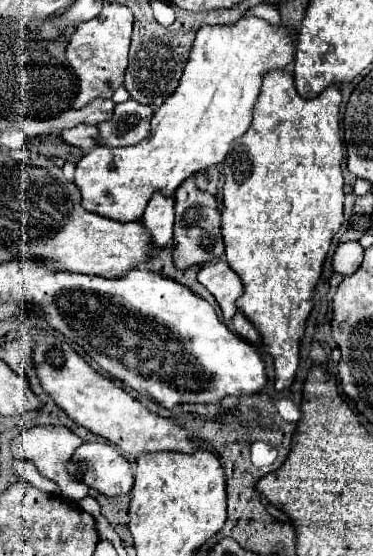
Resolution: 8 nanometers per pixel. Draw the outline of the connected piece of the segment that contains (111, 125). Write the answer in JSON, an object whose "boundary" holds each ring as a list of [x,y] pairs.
{"boundary":[[[133,99],[115,105],[113,117],[97,125],[97,145],[105,147],[127,147],[139,143],[149,131],[149,119],[153,109]]]}

